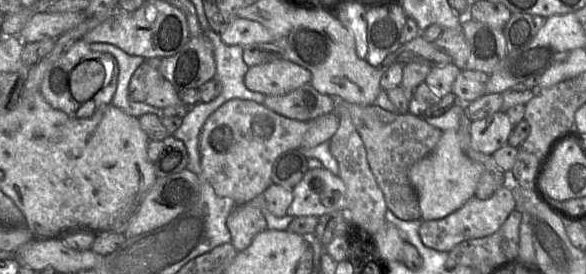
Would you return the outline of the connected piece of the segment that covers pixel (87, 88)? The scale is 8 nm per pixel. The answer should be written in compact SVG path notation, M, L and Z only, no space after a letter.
M85 60L73 72L71 94L79 103L88 101L103 87L104 80L104 66L97 60Z

